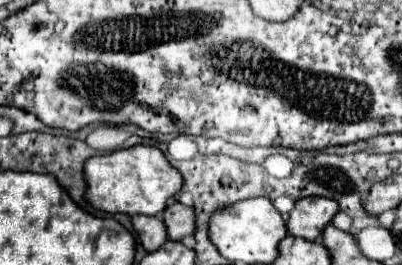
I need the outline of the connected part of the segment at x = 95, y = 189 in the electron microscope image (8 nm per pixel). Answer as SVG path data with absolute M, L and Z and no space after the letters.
M136 145L108 155L98 155L86 161L84 177L88 183L86 199L92 207L106 213L128 215L160 215L168 199L172 199L184 185L182 173L170 165L166 155L152 145Z

